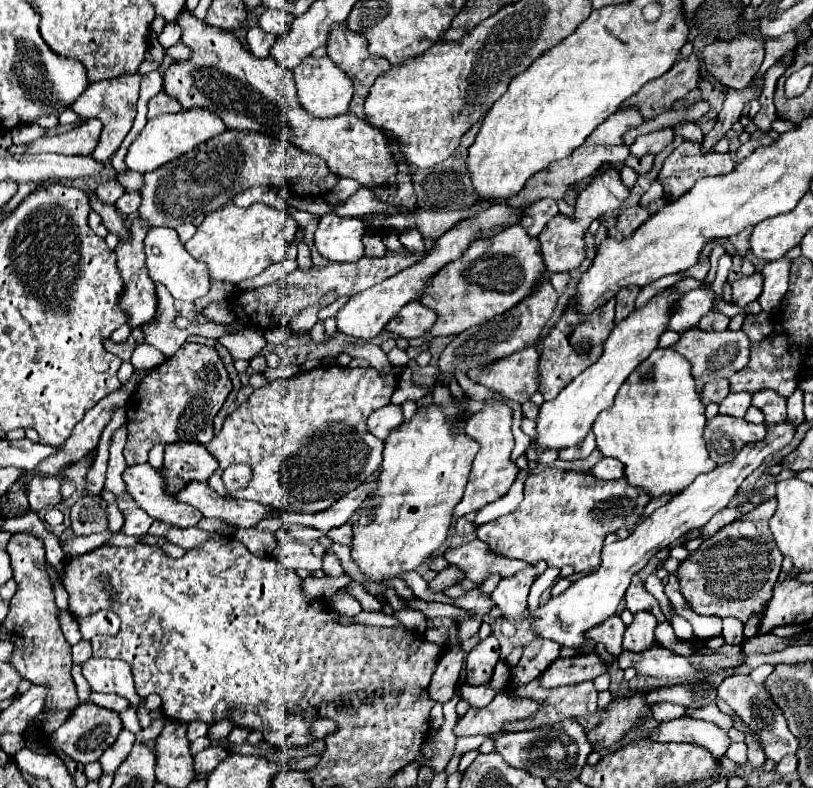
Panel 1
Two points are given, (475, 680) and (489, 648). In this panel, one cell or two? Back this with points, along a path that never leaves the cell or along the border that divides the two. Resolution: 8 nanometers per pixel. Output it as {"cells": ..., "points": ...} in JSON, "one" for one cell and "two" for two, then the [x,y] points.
{"cells":"one","points":[[476,663]]}

